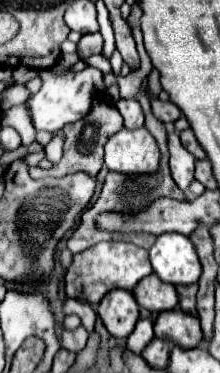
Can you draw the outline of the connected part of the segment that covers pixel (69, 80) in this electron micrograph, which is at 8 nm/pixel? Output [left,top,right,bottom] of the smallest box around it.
[27,66,105,132]

